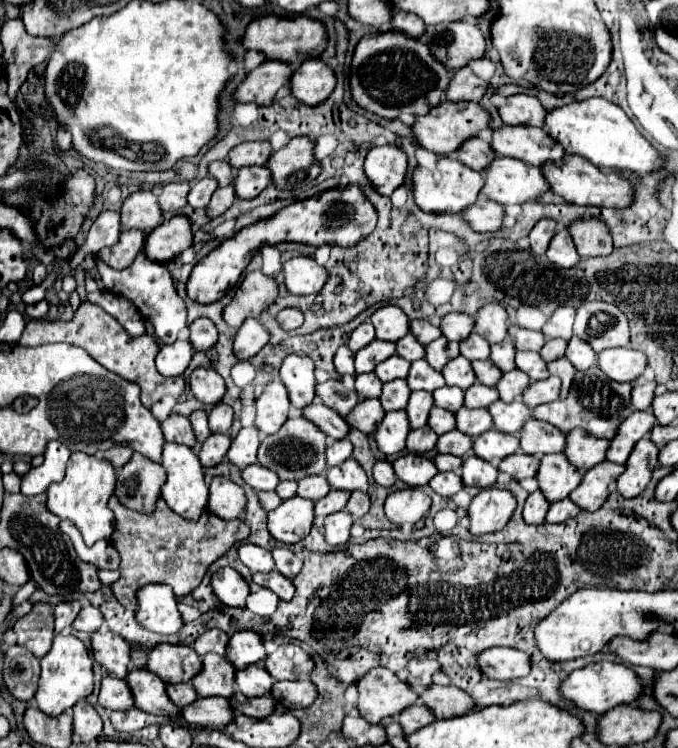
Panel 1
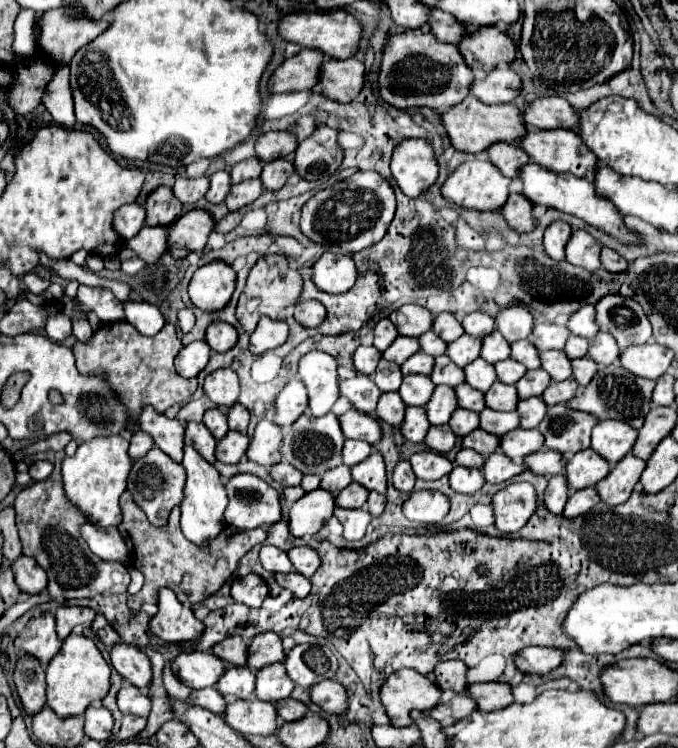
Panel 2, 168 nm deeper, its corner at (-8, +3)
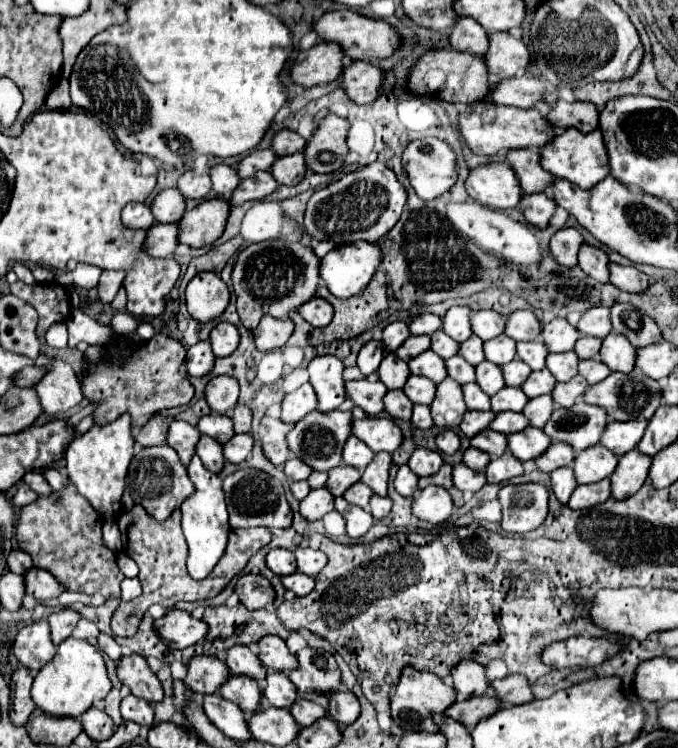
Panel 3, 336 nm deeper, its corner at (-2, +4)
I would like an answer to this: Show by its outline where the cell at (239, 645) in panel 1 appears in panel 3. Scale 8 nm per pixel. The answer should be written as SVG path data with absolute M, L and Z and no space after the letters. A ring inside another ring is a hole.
M265 635L263 639L259 639L259 661L261 665L269 671L291 671L297 667L295 663L295 655L289 653L285 641L277 635Z

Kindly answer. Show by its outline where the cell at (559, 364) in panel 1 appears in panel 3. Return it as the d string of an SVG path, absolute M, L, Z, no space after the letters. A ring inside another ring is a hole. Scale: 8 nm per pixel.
M591 357L591 359L585 359L585 361L579 361L579 375L585 377L585 381L589 385L595 385L599 381L603 381L611 371L599 363L599 357Z

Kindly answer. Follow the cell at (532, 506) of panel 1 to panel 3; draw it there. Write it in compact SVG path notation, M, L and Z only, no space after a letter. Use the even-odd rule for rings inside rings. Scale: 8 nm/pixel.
M561 467L551 473L551 491L555 493L559 503L563 503L563 505L567 503L575 485L577 483L575 483L575 477L571 475L571 467Z

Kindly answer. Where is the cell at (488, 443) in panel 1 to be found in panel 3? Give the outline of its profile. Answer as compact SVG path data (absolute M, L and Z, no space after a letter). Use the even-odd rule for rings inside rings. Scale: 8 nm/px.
M525 427L523 431L507 435L507 449L519 461L539 457L549 445L551 445L551 439L547 439L547 435L537 427Z

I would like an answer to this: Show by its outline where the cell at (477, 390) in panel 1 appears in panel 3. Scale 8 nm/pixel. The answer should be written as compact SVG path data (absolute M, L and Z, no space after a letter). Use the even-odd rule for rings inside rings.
M503 387L499 393L491 397L491 409L495 413L499 411L523 411L525 403L529 399L523 395L519 387Z

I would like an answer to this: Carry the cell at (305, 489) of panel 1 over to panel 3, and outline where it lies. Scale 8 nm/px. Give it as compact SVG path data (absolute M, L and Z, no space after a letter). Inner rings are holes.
M341 463L339 467L329 471L329 479L327 479L325 489L329 489L337 497L337 495L343 495L359 479L361 479L361 473L355 467L349 467L349 465Z

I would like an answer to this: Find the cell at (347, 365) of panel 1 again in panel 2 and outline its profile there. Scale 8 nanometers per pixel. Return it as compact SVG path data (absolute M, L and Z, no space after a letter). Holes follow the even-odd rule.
M359 346L353 360L355 360L355 368L361 372L361 374L367 374L371 376L377 368L377 362L381 360L381 352L375 348L375 346Z

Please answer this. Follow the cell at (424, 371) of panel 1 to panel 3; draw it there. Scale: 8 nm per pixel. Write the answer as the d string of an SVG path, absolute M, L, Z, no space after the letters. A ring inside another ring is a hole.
M453 355L449 359L445 359L445 369L447 369L447 375L451 379L455 379L459 385L465 385L465 383L471 383L475 381L475 367L469 365L463 357L459 355Z

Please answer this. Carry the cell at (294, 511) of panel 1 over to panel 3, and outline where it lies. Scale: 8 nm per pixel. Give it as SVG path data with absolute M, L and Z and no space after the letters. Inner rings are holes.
M325 487L313 489L305 499L299 501L299 513L305 521L317 521L329 511L333 511L333 495Z

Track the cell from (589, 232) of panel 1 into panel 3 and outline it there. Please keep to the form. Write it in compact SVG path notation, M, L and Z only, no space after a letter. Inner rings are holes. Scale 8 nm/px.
M609 263L607 269L609 269L609 281L623 291L637 293L637 291L645 291L649 285L649 277L645 273L641 273L639 269L635 269L633 265L623 267L617 263Z

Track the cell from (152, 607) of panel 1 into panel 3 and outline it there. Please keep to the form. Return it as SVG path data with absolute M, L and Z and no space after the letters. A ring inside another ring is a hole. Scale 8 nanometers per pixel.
M171 609L153 623L155 631L171 649L185 649L199 643L207 635L207 623L195 619L191 613Z

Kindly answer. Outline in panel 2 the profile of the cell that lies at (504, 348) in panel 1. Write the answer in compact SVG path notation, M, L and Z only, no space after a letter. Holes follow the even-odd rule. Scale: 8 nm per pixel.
M517 340L511 344L511 358L525 364L529 370L535 370L541 366L539 350L533 346L531 340Z

